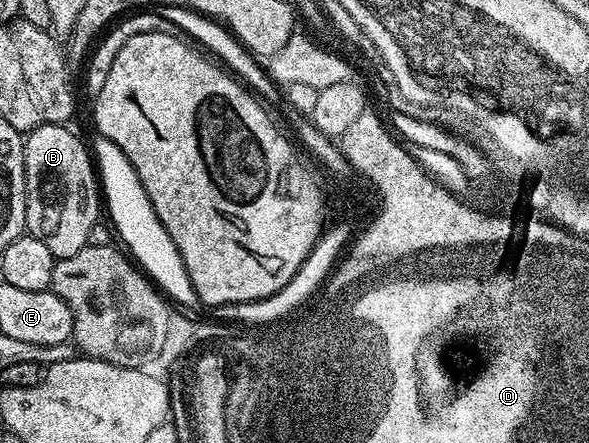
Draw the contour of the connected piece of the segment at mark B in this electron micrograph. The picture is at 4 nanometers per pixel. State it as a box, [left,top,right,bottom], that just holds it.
[24,124,102,260]

